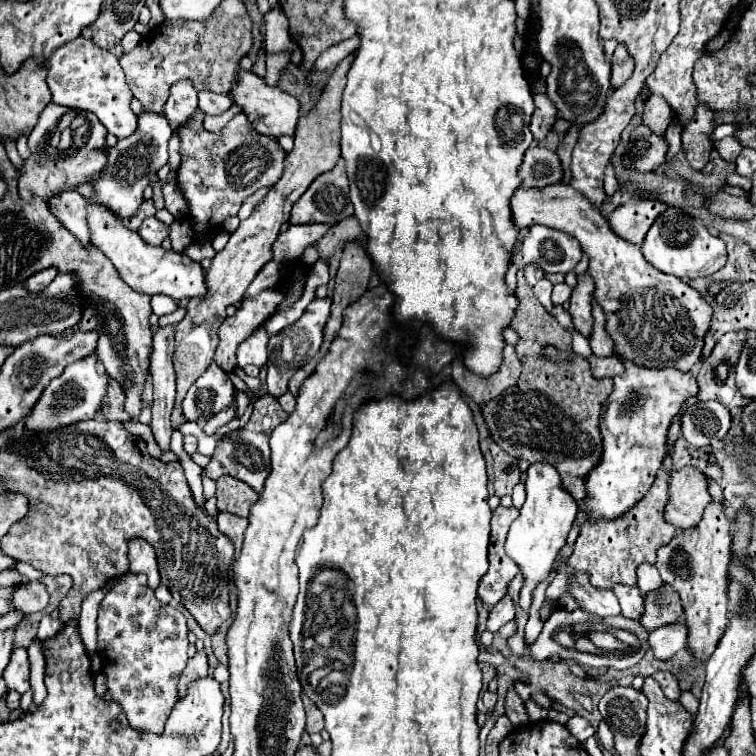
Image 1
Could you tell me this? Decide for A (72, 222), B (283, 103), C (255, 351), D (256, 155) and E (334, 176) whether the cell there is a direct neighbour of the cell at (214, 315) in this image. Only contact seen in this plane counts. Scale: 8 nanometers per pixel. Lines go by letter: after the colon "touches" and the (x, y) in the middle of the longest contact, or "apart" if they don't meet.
A: apart
B: touches (295, 126)
C: apart
D: touches (282, 171)
E: touches (309, 184)

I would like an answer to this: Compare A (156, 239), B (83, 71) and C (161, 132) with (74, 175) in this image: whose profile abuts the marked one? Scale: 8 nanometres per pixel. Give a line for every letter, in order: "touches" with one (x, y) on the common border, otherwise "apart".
A: apart
B: touches (83, 111)
C: touches (105, 157)

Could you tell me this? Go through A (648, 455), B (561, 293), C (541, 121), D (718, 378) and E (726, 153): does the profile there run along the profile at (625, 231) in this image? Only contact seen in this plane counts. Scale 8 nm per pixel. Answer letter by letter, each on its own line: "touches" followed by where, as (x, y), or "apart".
A: apart
B: apart
C: apart
D: apart
E: apart

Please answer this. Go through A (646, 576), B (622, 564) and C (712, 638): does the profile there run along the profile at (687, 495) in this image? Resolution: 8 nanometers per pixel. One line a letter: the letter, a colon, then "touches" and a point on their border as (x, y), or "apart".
A: apart
B: touches (665, 504)
C: touches (699, 518)

